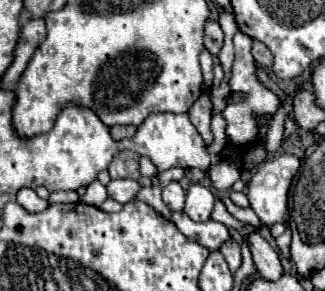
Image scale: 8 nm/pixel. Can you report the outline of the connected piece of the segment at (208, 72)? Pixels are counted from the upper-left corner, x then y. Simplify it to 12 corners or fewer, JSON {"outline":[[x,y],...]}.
{"outline":[[206,49],[200,53],[204,89],[212,83],[214,61]]}

